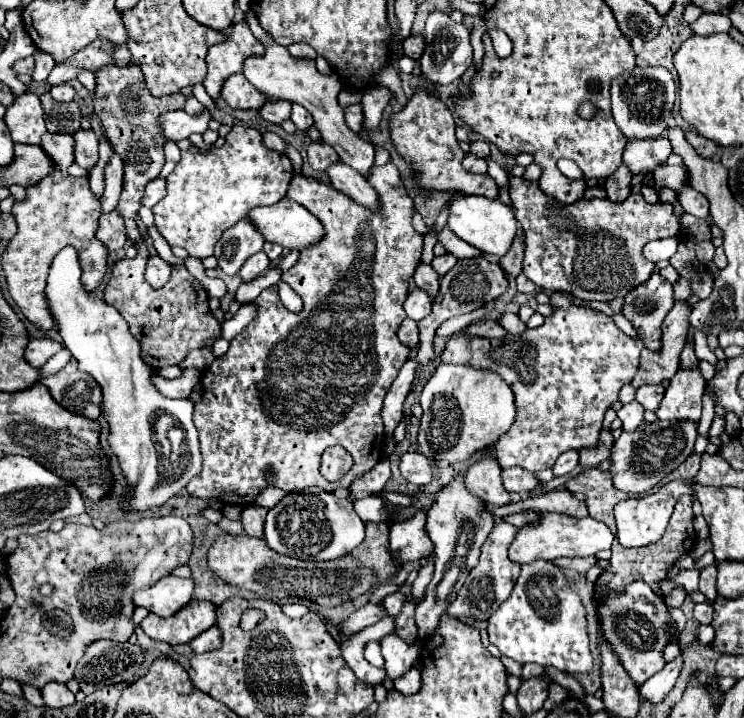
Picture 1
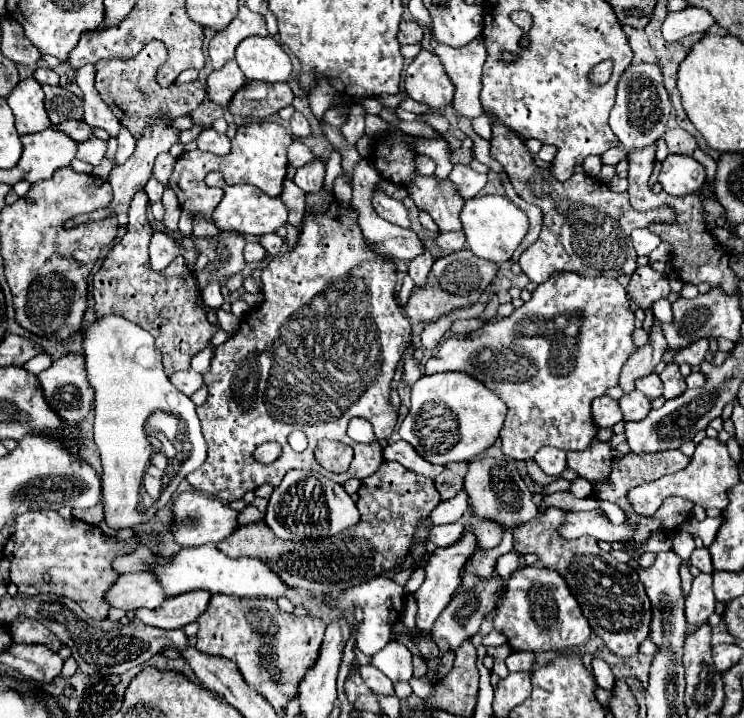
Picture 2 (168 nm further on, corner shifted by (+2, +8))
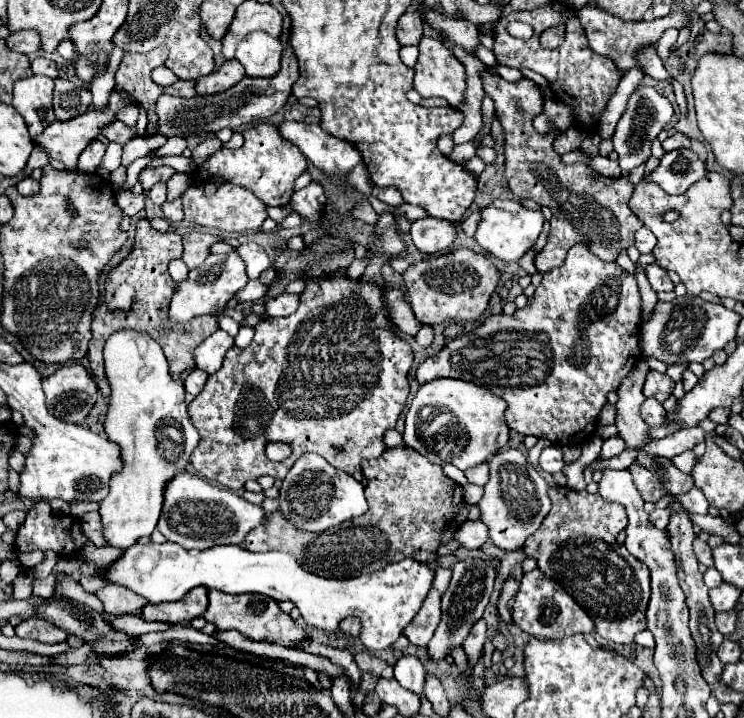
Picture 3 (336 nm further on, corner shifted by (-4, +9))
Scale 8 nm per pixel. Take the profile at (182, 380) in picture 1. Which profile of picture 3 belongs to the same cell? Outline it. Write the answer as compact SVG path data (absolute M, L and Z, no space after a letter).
M193 369L193 371L187 375L187 379L185 379L185 389L187 389L187 393L191 393L193 397L199 395L199 393L203 391L203 387L205 387L205 381L207 381L207 373L201 371L201 369Z

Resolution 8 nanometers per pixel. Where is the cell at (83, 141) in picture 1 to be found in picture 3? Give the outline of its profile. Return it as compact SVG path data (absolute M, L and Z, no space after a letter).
M93 139L93 141L87 145L87 149L81 153L77 169L79 169L79 171L85 171L85 173L95 171L97 165L101 163L103 153L105 153L105 143L103 143L101 139Z

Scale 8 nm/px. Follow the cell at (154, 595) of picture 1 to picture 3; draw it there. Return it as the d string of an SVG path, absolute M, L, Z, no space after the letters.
M109 583L107 587L99 589L95 595L101 599L105 613L115 615L115 617L125 615L125 613L135 613L149 603L145 597L141 597L141 595L133 593L131 589L125 589L123 585L117 585L117 583Z

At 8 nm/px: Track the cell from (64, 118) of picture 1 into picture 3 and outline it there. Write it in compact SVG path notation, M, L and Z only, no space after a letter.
M55 79L53 109L57 121L67 121L87 113L91 107L91 93L85 87L79 87L65 79Z

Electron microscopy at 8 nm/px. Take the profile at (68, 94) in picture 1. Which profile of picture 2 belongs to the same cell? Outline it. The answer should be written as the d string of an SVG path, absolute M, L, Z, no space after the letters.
M37 68L33 72L33 78L39 82L39 84L51 84L51 86L57 86L59 84L59 74L51 68Z

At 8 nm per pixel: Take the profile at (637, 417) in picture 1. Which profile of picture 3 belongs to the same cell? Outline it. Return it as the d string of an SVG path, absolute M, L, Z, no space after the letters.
M645 399L643 405L641 405L641 417L643 417L643 421L647 425L663 423L663 413L665 413L663 405L659 401L655 401L655 399Z

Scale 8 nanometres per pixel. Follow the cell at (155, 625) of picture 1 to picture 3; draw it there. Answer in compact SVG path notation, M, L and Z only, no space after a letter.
M191 589L187 597L175 601L175 603L157 603L157 605L145 605L143 607L143 619L145 621L161 621L169 625L187 623L195 617L201 617L207 609L207 589Z

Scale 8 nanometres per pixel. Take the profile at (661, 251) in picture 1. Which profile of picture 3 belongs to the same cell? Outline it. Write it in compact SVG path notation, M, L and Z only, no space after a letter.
M641 227L635 233L635 247L639 249L639 253L651 253L655 243L657 243L657 239L655 239L655 235L647 227Z

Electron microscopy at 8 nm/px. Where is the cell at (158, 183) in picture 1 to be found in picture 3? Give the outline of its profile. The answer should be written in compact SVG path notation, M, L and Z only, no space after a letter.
M165 183L153 185L153 189L149 191L149 199L151 199L155 205L161 205L161 203L167 199L167 185L165 185Z

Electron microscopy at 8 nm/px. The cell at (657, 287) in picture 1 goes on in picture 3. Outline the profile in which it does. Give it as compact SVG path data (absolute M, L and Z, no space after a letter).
M657 263L647 265L647 267L645 267L645 275L647 275L653 291L673 291L673 287L675 287L673 281L669 279L667 271L661 269Z

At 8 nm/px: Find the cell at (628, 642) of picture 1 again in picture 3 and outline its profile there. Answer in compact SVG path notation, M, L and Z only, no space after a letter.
M553 487L549 497L553 507L541 527L525 541L523 553L537 559L539 569L563 585L587 615L591 615L601 639L621 645L633 643L633 637L645 629L651 589L647 565L635 561L615 541L615 535L629 523L625 507L587 491L577 493L569 487Z

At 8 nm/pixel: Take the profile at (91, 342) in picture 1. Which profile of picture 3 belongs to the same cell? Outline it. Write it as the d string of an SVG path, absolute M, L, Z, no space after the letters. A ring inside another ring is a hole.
M135 329L115 331L105 343L103 359L111 387L103 431L121 449L121 469L113 473L109 495L101 501L99 513L109 545L127 549L139 537L155 531L165 501L163 493L169 481L187 469L201 435L187 413L183 381L171 377L163 347L149 333ZM167 425L181 429L181 439L171 437Z

